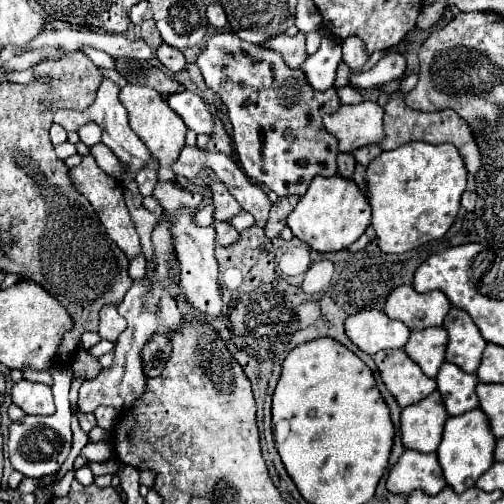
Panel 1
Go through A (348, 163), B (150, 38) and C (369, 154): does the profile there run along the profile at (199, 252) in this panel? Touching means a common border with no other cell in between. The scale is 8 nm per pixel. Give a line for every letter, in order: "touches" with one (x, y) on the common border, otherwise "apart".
A: apart
B: apart
C: apart

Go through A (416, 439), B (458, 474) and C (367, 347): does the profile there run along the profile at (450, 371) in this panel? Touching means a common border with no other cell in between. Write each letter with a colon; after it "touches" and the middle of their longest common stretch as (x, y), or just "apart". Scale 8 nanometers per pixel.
A: touches (443, 402)
B: touches (463, 412)
C: apart

